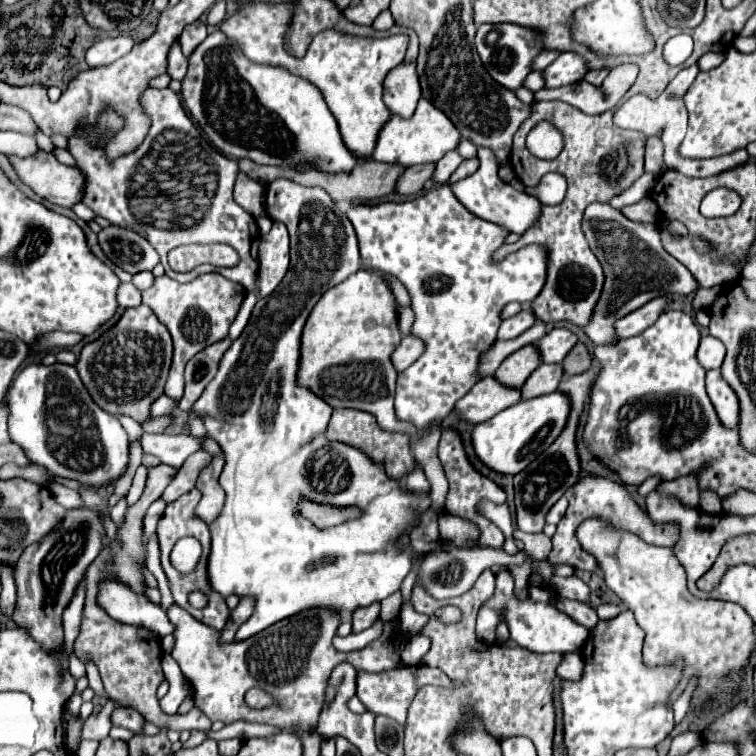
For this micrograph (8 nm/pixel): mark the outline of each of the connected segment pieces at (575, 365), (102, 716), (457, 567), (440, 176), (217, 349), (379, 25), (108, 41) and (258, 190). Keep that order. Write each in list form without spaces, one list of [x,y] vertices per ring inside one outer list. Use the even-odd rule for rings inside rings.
[[[578,342],[578,344],[566,354],[566,358],[562,360],[562,368],[566,368],[566,376],[582,374],[582,372],[586,372],[590,366],[592,366],[592,358],[590,358],[586,346],[580,344],[580,342]]]
[[[112,702],[104,704],[98,714],[92,714],[84,724],[82,724],[82,738],[92,738],[92,740],[102,740],[110,732],[110,716],[112,716]]]
[[[440,544],[436,550],[432,550],[420,564],[418,568],[418,582],[422,584],[422,588],[426,588],[426,594],[434,596],[434,598],[452,598],[452,596],[460,596],[464,592],[468,592],[474,582],[478,580],[478,576],[492,566],[506,566],[506,558],[508,556],[504,550],[496,550],[496,548],[474,548],[474,550],[466,550],[466,548],[452,548],[448,544]]]
[[[456,150],[448,152],[434,168],[434,174],[432,174],[434,184],[444,184],[450,178],[450,174],[460,166],[460,162],[462,162],[462,156]]]
[[[224,338],[216,344],[212,344],[210,348],[204,348],[202,352],[198,352],[188,364],[186,364],[186,392],[178,404],[178,408],[182,412],[188,412],[192,408],[192,404],[198,400],[198,396],[204,392],[204,388],[208,386],[208,382],[216,376],[218,372],[218,362],[224,356],[226,348],[230,348],[232,340]]]
[[[386,10],[386,14],[380,14],[372,24],[374,30],[390,30],[392,26],[394,26],[394,18],[392,18],[390,10]]]
[[[116,36],[116,38],[104,38],[96,42],[92,48],[86,52],[86,64],[90,68],[98,66],[108,66],[114,60],[126,56],[134,46],[134,40],[130,36]]]
[[[240,170],[234,184],[234,200],[246,212],[258,218],[264,212],[264,186]]]

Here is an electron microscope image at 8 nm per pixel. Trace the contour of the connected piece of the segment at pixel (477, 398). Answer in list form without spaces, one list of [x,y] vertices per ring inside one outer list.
[[[486,376],[456,402],[454,410],[468,424],[478,424],[490,420],[492,416],[516,402],[520,402],[520,390],[506,386],[502,388],[502,384],[496,378]]]

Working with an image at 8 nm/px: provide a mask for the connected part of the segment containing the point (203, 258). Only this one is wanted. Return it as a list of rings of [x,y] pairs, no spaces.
[[[192,244],[178,246],[168,254],[170,268],[176,272],[190,272],[200,264],[233,267],[239,262],[238,253],[226,244]]]

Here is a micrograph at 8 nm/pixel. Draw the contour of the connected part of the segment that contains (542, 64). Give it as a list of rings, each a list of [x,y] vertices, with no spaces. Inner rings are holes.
[[[542,50],[536,58],[534,58],[534,64],[532,64],[532,70],[544,70],[556,56],[560,56],[560,52],[550,52],[550,50]]]

